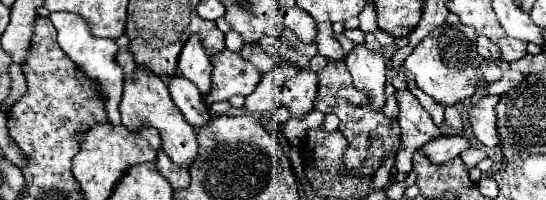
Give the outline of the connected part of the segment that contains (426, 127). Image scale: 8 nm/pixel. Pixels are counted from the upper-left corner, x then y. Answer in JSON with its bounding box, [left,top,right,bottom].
[393,91,441,173]

